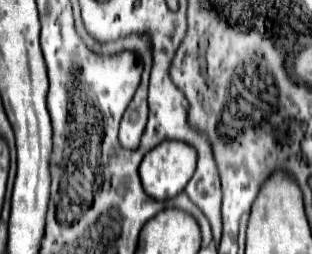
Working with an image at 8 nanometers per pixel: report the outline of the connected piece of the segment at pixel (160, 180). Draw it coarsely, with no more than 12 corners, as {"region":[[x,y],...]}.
{"region":[[162,141],[140,165],[144,191],[172,199],[196,169],[196,149]]}

